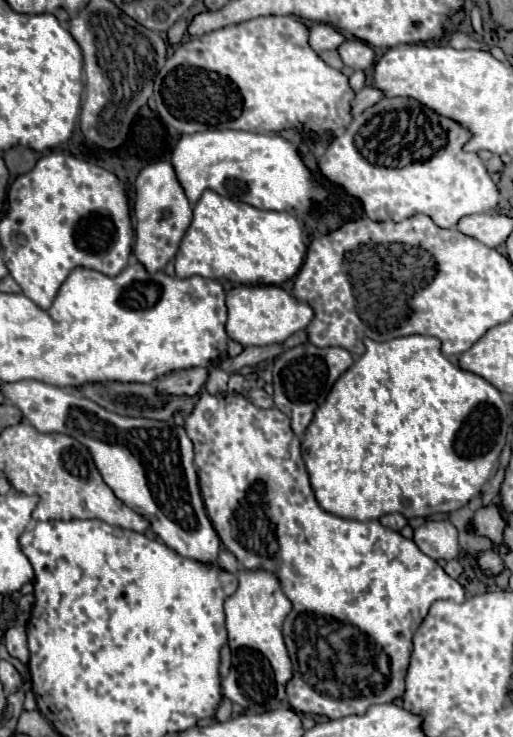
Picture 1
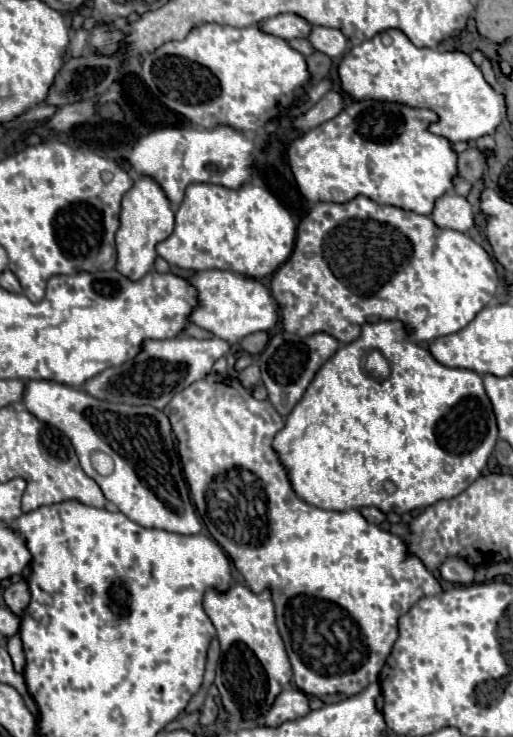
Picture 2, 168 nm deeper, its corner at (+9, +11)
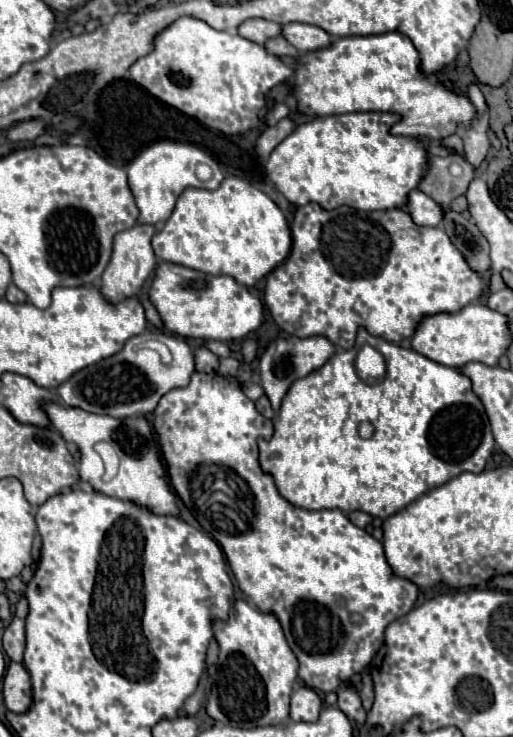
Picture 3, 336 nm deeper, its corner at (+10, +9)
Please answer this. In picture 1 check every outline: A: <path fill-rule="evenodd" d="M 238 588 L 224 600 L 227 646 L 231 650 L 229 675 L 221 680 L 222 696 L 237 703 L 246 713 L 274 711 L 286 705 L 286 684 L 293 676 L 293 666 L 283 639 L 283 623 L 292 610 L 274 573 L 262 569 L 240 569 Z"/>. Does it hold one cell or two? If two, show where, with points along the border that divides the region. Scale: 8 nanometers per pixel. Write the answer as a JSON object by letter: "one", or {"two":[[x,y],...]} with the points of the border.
{"A":"one"}

